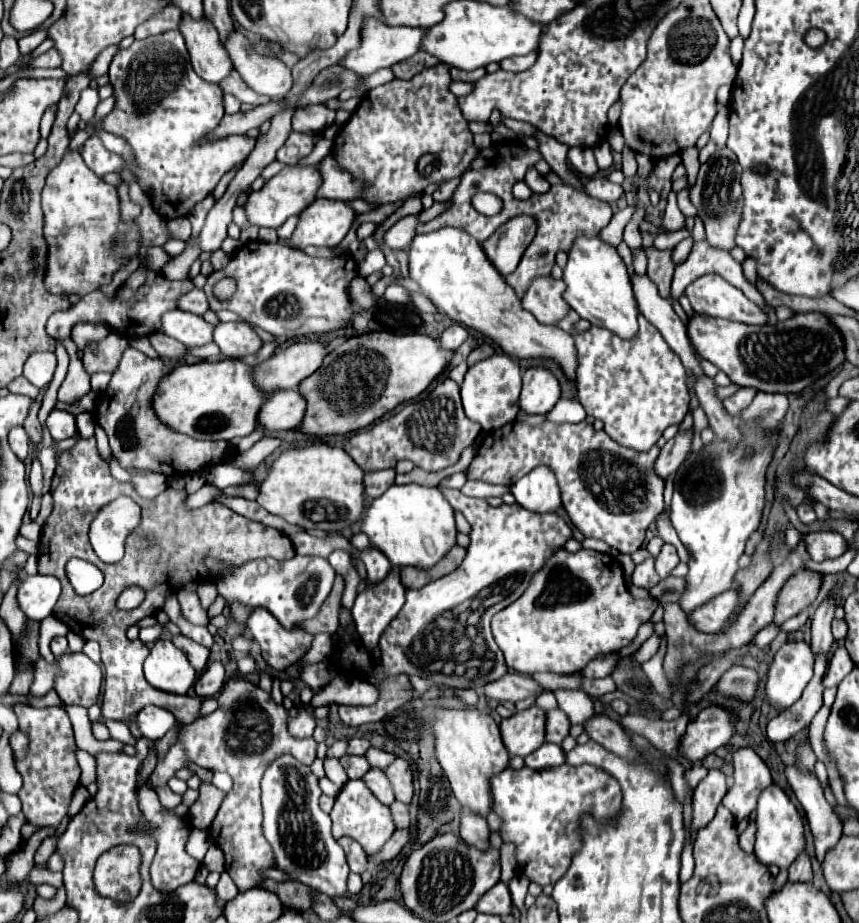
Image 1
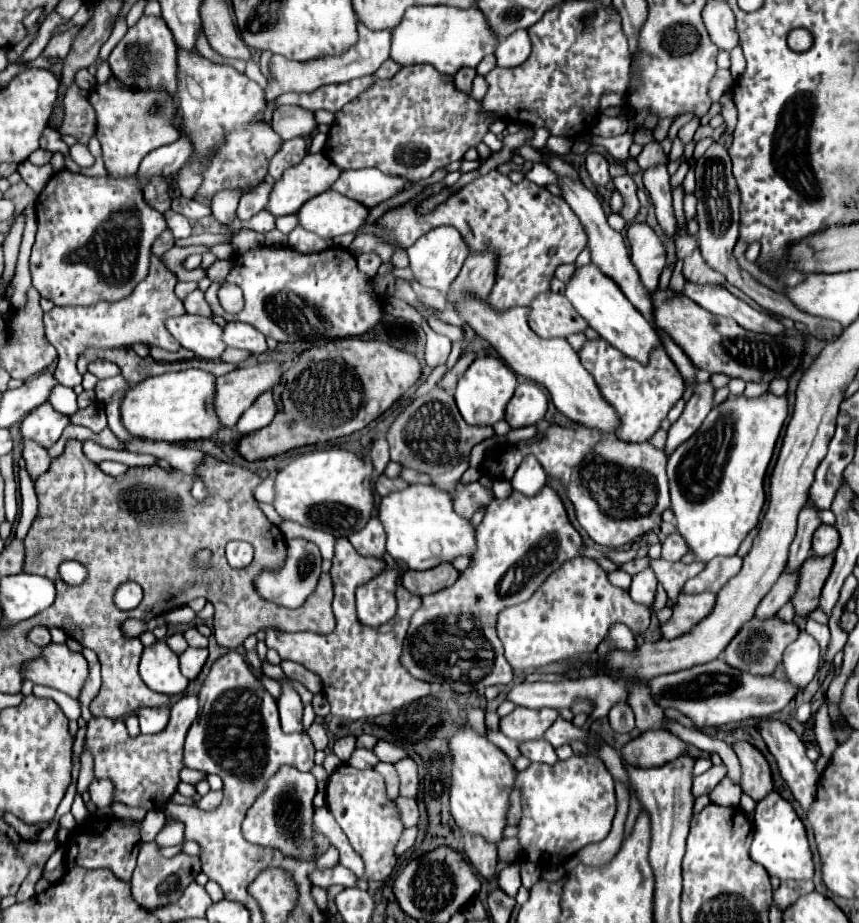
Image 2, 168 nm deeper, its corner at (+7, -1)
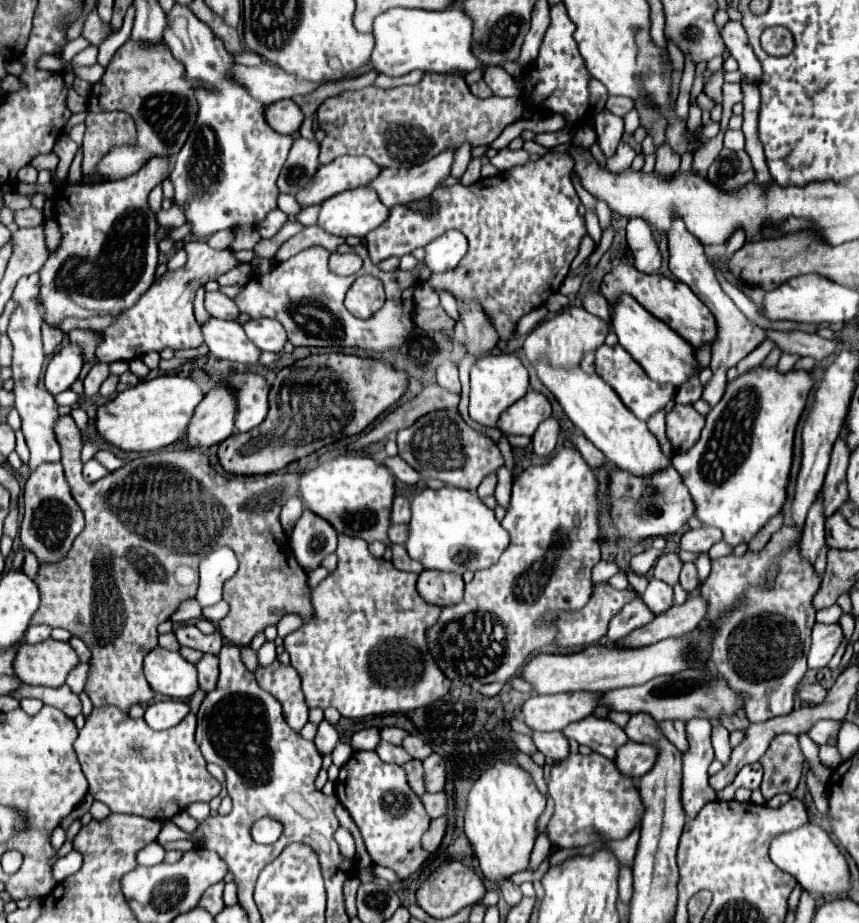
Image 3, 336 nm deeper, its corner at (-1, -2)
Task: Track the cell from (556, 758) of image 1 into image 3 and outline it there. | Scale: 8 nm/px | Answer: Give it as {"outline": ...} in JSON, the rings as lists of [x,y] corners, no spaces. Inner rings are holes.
{"outline":[[[533,732],[533,742],[547,758],[567,758],[569,756],[569,740],[563,732]]]}

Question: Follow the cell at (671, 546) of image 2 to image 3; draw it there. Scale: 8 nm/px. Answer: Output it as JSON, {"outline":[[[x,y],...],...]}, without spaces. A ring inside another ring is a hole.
{"outline":[[[697,528],[697,530],[687,530],[681,536],[679,548],[681,550],[689,550],[689,552],[709,552],[709,548],[719,542],[723,538],[723,532],[719,532],[719,528]]]}

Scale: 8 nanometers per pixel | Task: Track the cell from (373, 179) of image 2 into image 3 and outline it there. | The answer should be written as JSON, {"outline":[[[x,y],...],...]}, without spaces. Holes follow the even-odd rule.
{"outline":[[[449,148],[417,168],[383,168],[381,174],[369,184],[387,208],[395,204],[409,204],[427,198],[443,180],[451,176],[451,166],[457,148]]]}

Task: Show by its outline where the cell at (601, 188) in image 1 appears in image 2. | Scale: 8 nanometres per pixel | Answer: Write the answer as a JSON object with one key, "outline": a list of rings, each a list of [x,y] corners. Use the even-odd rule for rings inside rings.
{"outline":[[[591,153],[591,155],[587,157],[585,163],[587,163],[587,171],[589,171],[589,175],[591,175],[591,179],[593,179],[595,185],[607,187],[607,185],[611,183],[609,163],[607,163],[607,159],[605,159],[603,155],[599,155],[599,153]]]}

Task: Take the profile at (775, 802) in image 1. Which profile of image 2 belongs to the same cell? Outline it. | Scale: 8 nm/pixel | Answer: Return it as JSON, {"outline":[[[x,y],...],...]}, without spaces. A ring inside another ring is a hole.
{"outline":[[[777,791],[767,793],[761,801],[757,801],[753,823],[755,823],[755,835],[751,843],[751,859],[755,863],[763,865],[771,877],[777,877],[781,881],[813,877],[815,869],[813,869],[813,855],[807,843],[807,833],[789,801],[785,801]]]}

